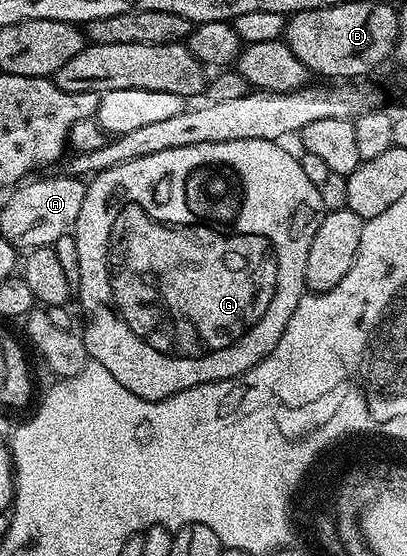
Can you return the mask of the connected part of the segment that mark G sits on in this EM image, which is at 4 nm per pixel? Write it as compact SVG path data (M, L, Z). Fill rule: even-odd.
M270 139L186 145L186 149L150 153L150 157L138 157L138 161L126 161L122 165L114 165L114 169L91 176L84 189L82 209L74 228L80 270L78 299L80 295L80 307L88 318L82 338L89 360L106 365L106 369L110 369L110 373L114 373L114 377L130 389L130 393L143 399L165 399L194 385L229 379L258 365L258 361L262 361L274 345L278 345L286 329L286 321L290 321L298 301L306 294L306 253L310 253L310 241L314 241L314 233L318 233L318 225L326 214L319 187L306 177L299 158L280 146L284 145Z

